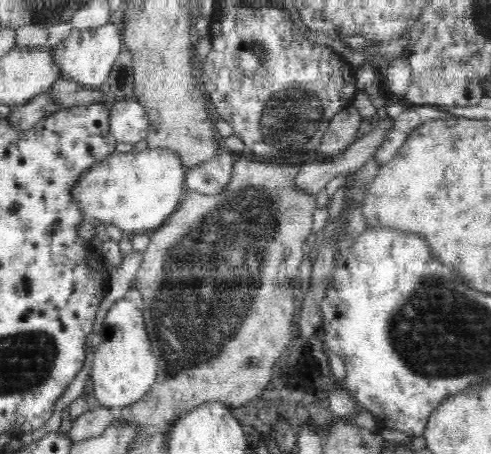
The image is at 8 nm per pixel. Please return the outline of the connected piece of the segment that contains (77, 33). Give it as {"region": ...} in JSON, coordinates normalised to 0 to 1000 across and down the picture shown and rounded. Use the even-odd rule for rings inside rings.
{"region":[[[222,51],[187,64],[149,62],[143,77],[106,108],[102,130],[110,137],[110,148],[118,150],[120,170],[196,200],[216,178],[228,143],[248,110],[244,59]]]}

